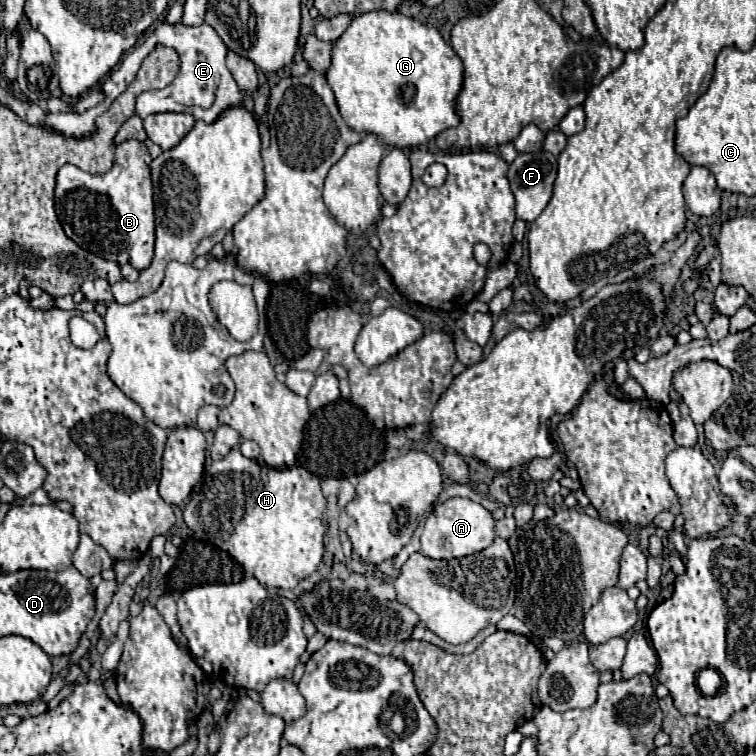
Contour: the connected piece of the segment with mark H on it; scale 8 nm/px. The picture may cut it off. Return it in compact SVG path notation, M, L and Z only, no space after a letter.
M232 448L224 460L210 464L204 478L204 488L206 490L196 490L186 504L184 522L192 530L194 538L228 552L260 584L266 584L268 588L294 590L298 582L310 576L322 562L326 532L322 514L326 510L326 498L322 496L320 480L306 468L272 468L258 464L256 460L248 460L240 454L238 448Z

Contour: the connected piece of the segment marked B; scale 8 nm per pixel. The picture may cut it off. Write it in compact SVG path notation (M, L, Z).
M126 140L118 146L114 166L104 174L88 174L80 168L66 164L56 176L56 216L66 232L66 236L80 248L90 250L96 256L114 260L118 264L132 264L136 270L150 266L154 256L154 188L150 178L152 156L144 142Z

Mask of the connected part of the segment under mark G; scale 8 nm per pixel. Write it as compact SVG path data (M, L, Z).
M364 12L354 16L346 32L334 42L332 66L326 72L326 80L346 124L356 132L374 132L386 146L416 148L436 138L442 130L460 124L456 98L464 84L462 60L436 28L398 12Z

